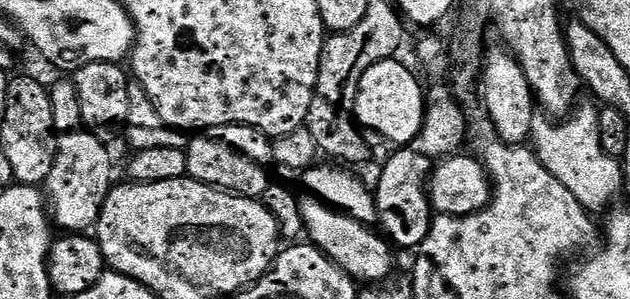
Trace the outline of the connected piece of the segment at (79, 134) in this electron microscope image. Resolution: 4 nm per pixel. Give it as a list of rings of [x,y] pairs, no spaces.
[[[63,77],[60,83],[50,84],[53,121],[58,132],[55,140],[55,160],[45,184],[45,199],[49,204],[49,215],[56,228],[67,233],[87,233],[95,222],[111,192],[111,155],[100,136],[84,129],[81,105],[77,89],[70,78]]]

